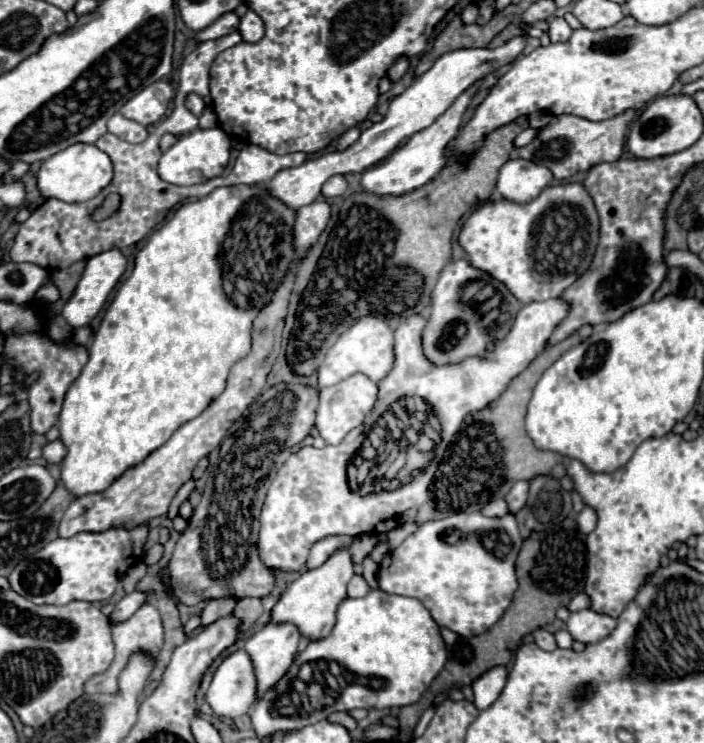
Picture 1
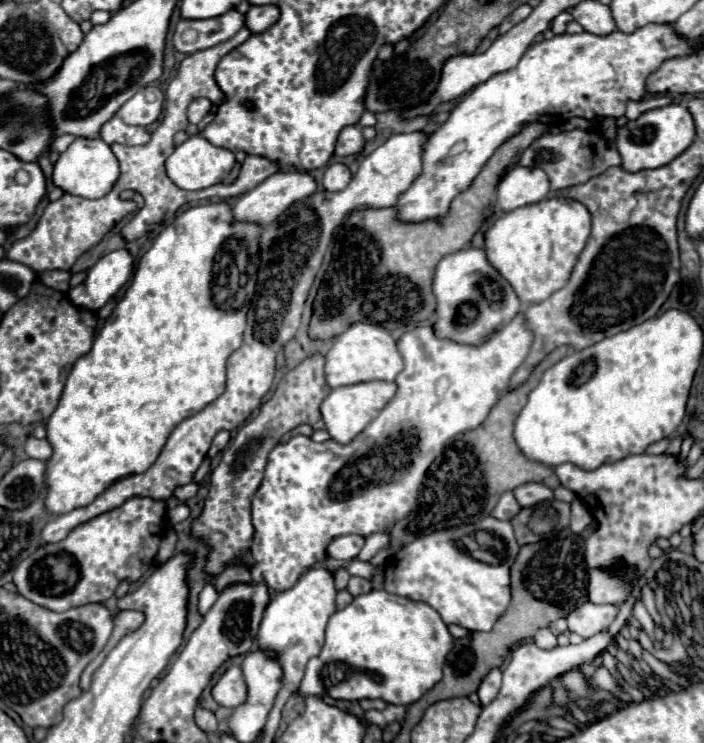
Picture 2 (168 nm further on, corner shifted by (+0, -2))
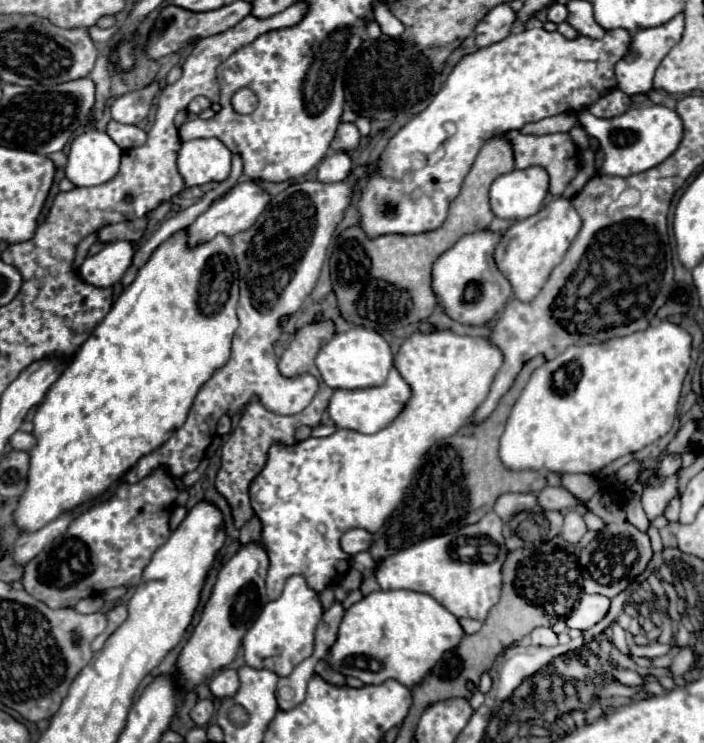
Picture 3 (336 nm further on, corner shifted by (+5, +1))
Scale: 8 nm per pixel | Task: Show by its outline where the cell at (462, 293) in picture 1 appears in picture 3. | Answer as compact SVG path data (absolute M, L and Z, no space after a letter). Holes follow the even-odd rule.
M475 231L463 235L449 251L445 251L433 265L433 291L439 297L439 303L445 307L445 313L467 325L481 325L489 321L511 297L511 283L497 269L493 261L495 247L501 241L501 233L493 231Z

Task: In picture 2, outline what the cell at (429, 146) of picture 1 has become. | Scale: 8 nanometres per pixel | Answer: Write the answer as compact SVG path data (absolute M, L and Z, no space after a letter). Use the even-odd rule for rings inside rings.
M426 130L392 136L380 148L376 148L372 154L364 158L348 188L344 188L342 192L318 190L300 204L298 202L292 204L278 220L262 228L260 236L262 264L258 270L256 296L248 310L248 326L244 332L244 342L228 358L228 380L224 394L218 396L214 402L210 402L204 410L200 410L198 414L176 426L166 446L162 448L158 460L146 472L122 478L114 482L106 492L102 492L92 504L52 518L42 530L44 542L64 540L76 526L122 506L128 498L140 496L140 498L166 502L172 496L174 488L192 482L194 472L202 464L214 436L220 430L228 432L236 430L252 414L252 410L260 406L262 398L270 392L276 372L276 354L294 336L294 332L300 326L300 316L308 296L308 288L312 286L314 274L322 264L334 228L354 208L394 206L398 196L406 192L406 188L410 188L410 184L422 174L422 144L426 144L426 136L430 136Z

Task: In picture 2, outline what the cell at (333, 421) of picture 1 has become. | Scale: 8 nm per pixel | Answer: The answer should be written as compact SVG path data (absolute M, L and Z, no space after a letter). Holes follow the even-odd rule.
M378 380L358 382L352 386L340 386L340 388L330 390L330 394L320 406L320 414L322 414L322 420L326 424L330 438L338 444L348 444L356 434L360 434L366 428L366 424L372 418L378 416L378 412L394 396L394 392L396 392L394 382L378 382Z

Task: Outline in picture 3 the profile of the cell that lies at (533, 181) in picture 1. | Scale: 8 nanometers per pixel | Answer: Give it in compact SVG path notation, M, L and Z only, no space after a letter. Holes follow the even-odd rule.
M541 167L515 169L493 181L489 199L495 217L525 219L537 213L549 191L549 175Z

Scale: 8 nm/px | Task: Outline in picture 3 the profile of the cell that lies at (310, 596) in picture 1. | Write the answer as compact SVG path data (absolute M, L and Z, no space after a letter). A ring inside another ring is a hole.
M293 575L287 579L285 589L277 601L269 601L259 613L257 621L243 637L243 657L249 667L255 669L271 669L279 677L289 675L301 661L311 657L315 627L323 617L323 609L319 597L303 577Z

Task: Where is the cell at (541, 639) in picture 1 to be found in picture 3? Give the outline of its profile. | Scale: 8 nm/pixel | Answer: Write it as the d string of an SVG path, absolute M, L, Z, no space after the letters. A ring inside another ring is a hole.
M539 627L531 633L531 643L539 647L555 647L557 645L557 635L549 627Z

